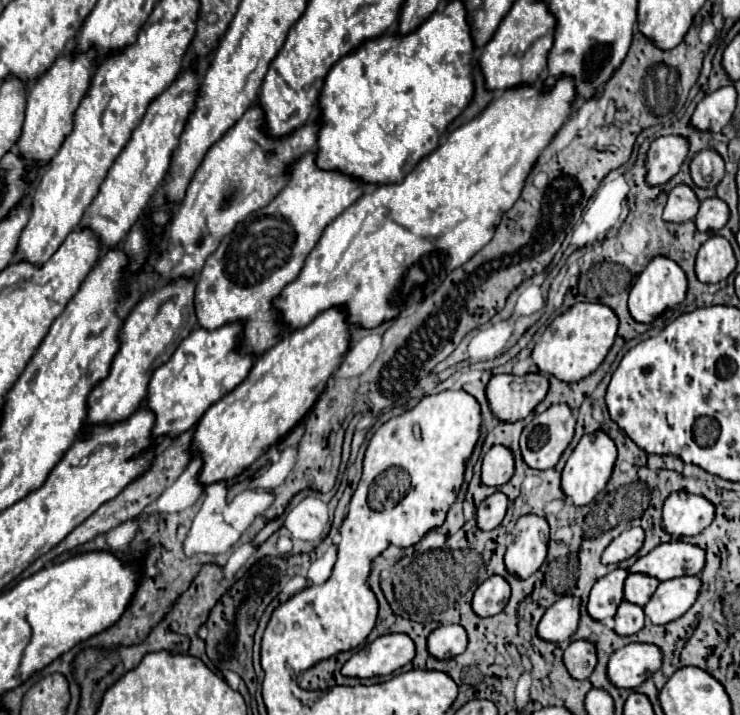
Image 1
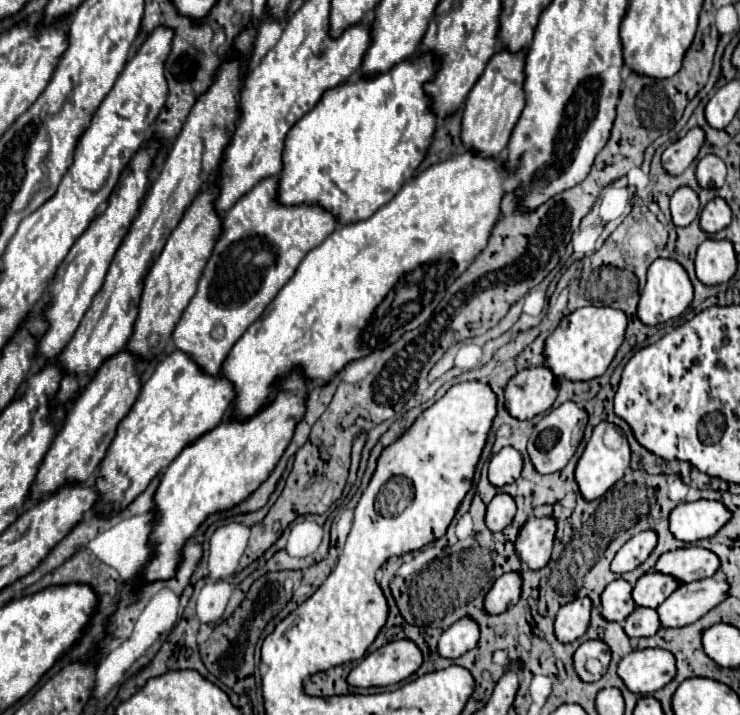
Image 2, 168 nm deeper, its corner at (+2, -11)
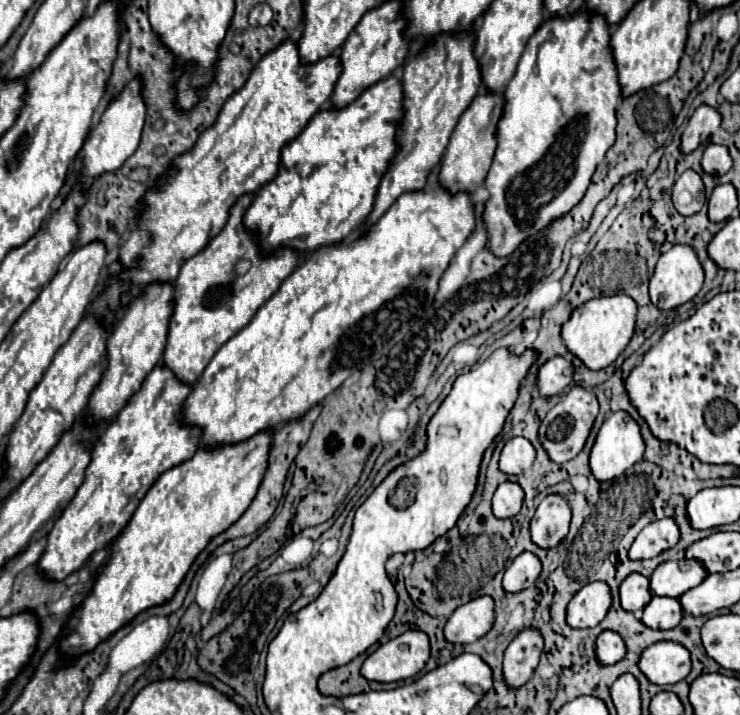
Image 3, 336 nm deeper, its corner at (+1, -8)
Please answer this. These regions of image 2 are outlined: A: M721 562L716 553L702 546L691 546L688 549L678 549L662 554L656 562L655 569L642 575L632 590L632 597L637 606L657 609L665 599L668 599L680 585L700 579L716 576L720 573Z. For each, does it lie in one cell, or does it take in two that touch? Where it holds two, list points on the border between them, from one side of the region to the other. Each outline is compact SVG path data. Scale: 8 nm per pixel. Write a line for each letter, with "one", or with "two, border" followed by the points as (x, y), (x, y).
A: two, border (654, 570), (671, 574), (683, 583)

